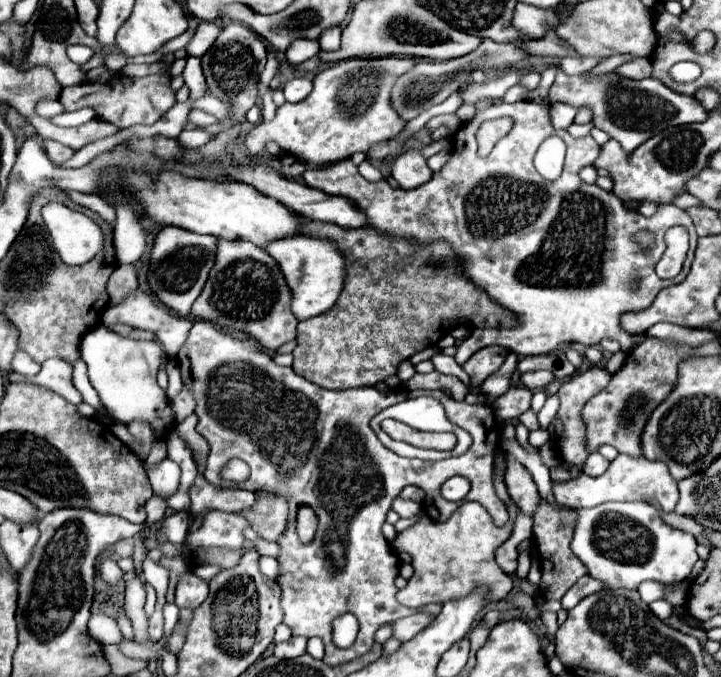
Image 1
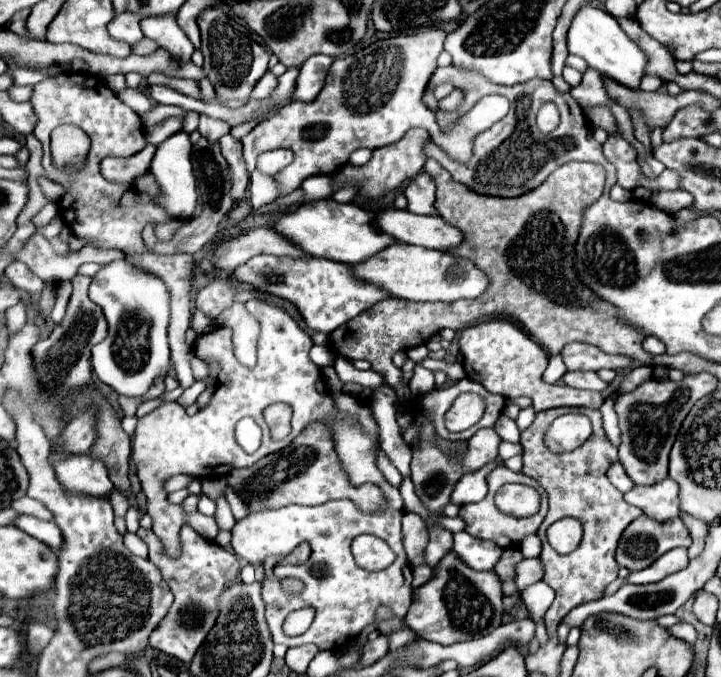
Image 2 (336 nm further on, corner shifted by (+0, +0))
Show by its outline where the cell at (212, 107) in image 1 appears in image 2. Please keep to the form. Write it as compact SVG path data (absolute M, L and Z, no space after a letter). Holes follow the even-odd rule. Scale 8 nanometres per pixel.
M155 104L153 110L149 114L143 114L143 124L145 126L153 126L153 124L159 124L167 118L183 118L185 116L185 110L179 108L179 106L163 106L163 104Z

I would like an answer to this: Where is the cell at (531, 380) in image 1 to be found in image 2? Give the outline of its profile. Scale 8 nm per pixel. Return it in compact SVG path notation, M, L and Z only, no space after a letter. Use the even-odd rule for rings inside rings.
M565 372L563 382L571 388L585 388L585 390L605 390L607 382L603 382L597 372Z

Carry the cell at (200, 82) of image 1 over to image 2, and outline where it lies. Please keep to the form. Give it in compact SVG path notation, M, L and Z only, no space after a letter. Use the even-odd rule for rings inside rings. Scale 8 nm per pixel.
M205 114L199 116L199 132L201 136L209 138L209 140L219 140L223 134L227 134L231 130L231 126L227 122L221 122L221 120L215 120L215 118L209 118Z

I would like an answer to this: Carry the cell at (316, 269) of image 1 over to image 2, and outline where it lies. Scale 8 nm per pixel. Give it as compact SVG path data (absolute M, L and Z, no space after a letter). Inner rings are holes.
M399 242L391 244L387 250L381 250L379 254L375 254L375 258L367 258L367 262L351 266L351 272L361 282L375 282L375 286L383 286L383 290L387 290L391 298L403 300L453 302L459 298L477 298L489 284L487 276L465 258L455 258L439 250Z

